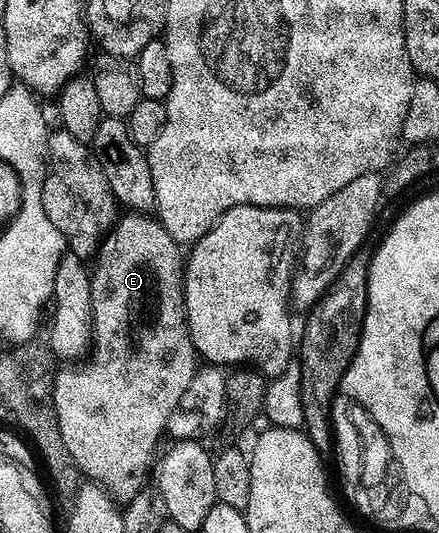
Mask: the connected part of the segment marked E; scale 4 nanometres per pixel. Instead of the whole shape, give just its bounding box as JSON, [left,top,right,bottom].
[53,214,199,502]

